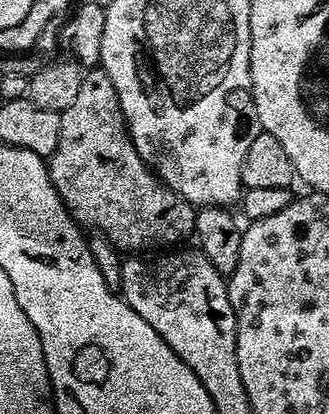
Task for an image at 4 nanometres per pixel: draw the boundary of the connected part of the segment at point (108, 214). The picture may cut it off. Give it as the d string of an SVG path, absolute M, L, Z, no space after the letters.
M92 68L85 73L74 104L70 104L60 114L58 148L54 148L47 163L54 188L71 212L73 220L84 228L96 226L92 228L105 234L117 251L152 252L155 251L152 250L155 246L168 248L171 247L168 246L171 242L193 237L197 207L190 205L160 181L142 160L142 156L138 156L138 148L134 148L132 137L128 134L128 125L120 107L118 92L103 68Z

